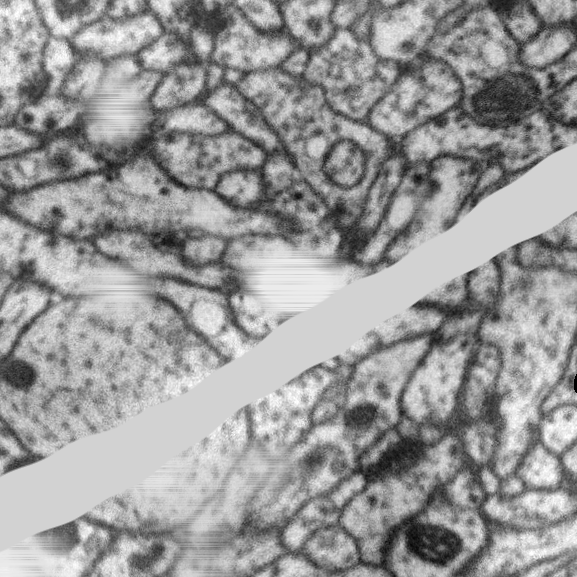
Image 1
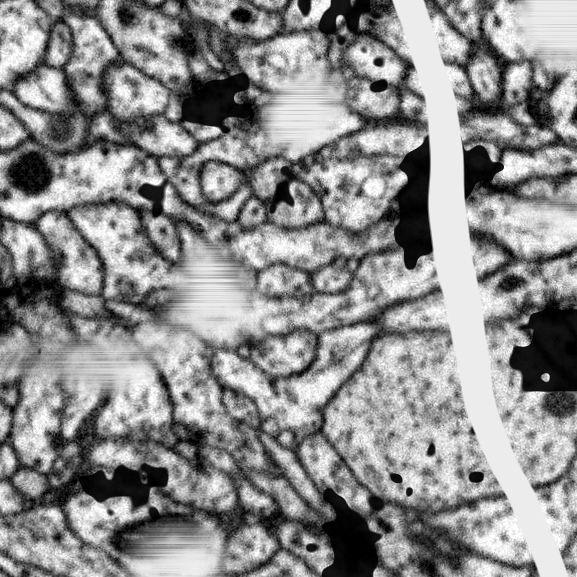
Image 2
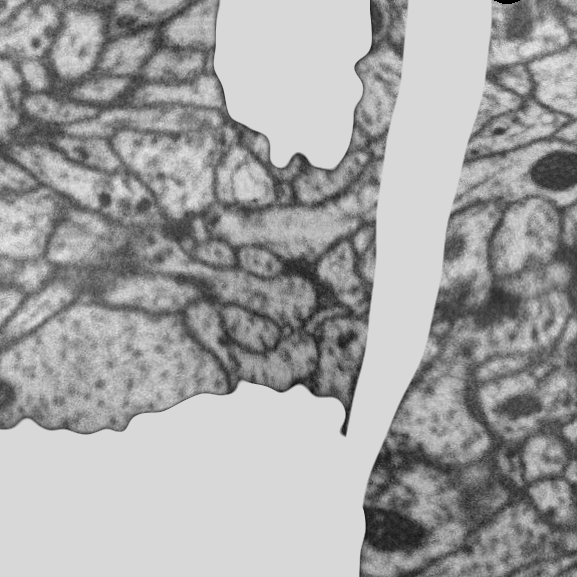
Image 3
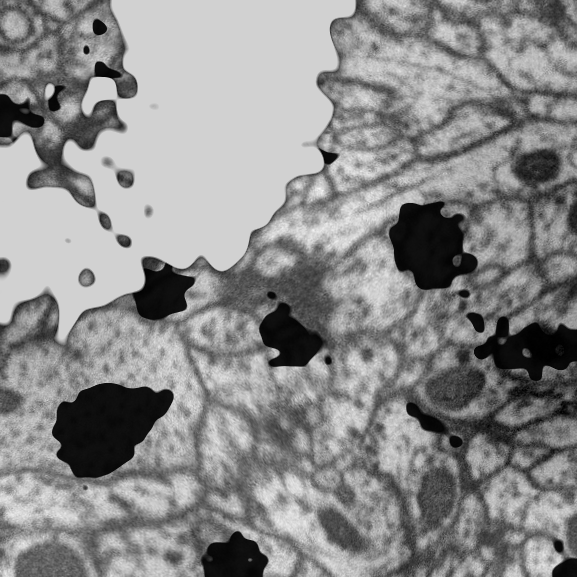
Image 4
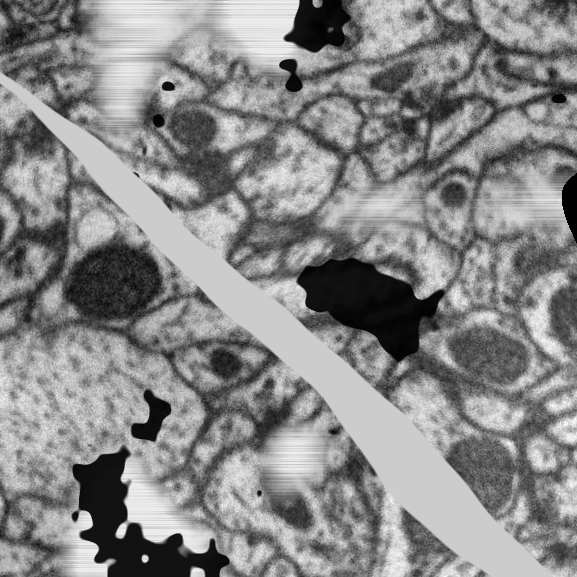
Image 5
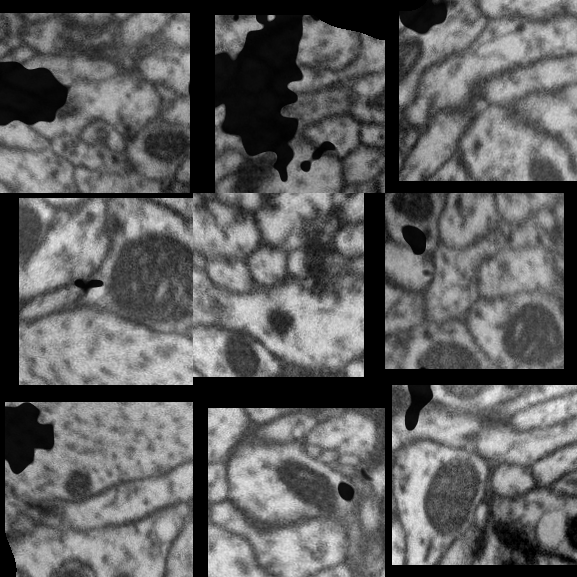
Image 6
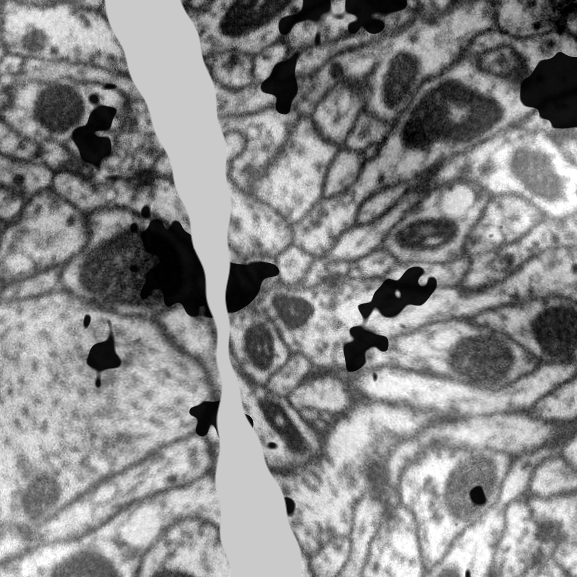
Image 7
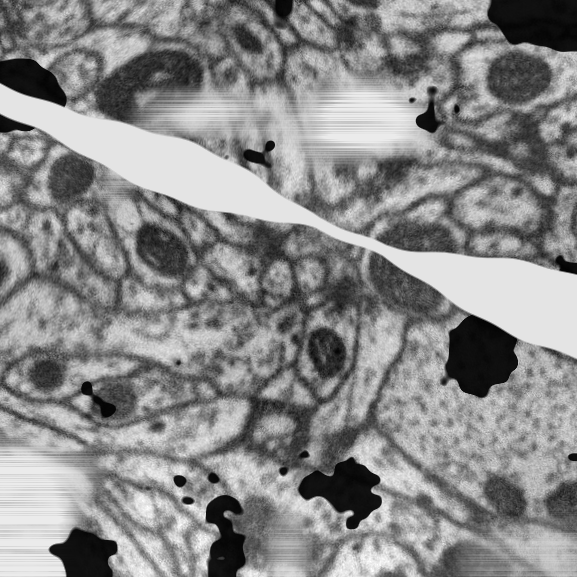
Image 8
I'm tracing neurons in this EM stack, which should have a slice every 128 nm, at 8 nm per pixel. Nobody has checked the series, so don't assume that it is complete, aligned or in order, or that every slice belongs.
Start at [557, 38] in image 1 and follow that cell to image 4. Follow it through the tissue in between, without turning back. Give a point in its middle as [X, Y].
[474, 123]

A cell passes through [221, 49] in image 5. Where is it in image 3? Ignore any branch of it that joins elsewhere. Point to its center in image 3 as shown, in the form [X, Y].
[170, 64]

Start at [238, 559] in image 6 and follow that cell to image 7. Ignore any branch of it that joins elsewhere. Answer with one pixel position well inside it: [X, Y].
[190, 576]

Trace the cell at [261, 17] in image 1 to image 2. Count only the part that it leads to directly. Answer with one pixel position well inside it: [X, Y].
[321, 5]

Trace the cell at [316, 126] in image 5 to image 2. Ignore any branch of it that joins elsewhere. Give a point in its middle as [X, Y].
[217, 181]

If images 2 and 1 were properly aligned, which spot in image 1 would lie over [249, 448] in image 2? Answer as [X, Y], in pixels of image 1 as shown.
[323, 453]

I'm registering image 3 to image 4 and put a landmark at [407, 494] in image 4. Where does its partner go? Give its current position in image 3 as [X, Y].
[435, 490]

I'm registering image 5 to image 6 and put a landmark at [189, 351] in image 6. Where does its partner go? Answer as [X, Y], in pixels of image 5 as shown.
[140, 348]

